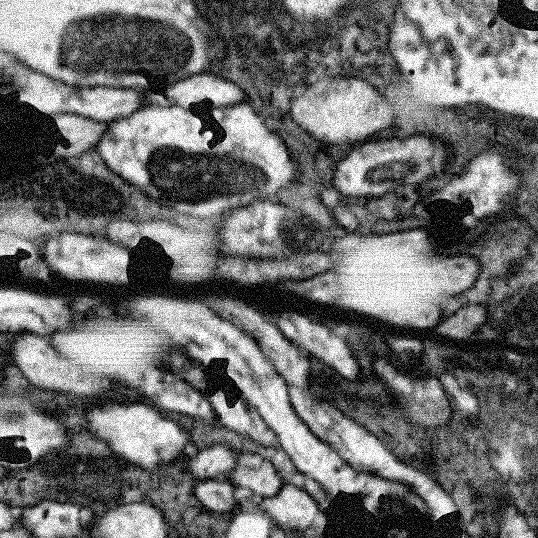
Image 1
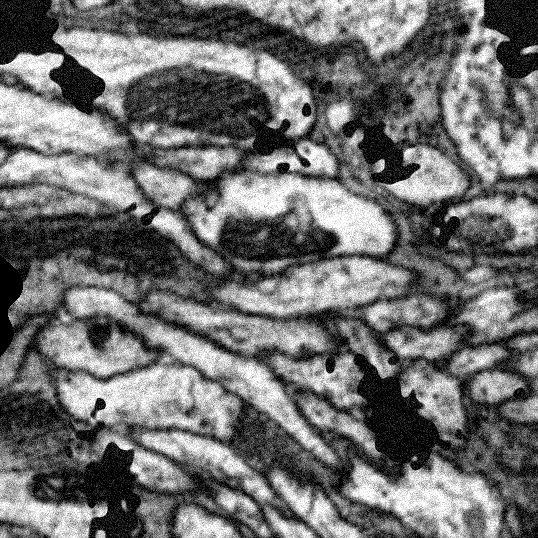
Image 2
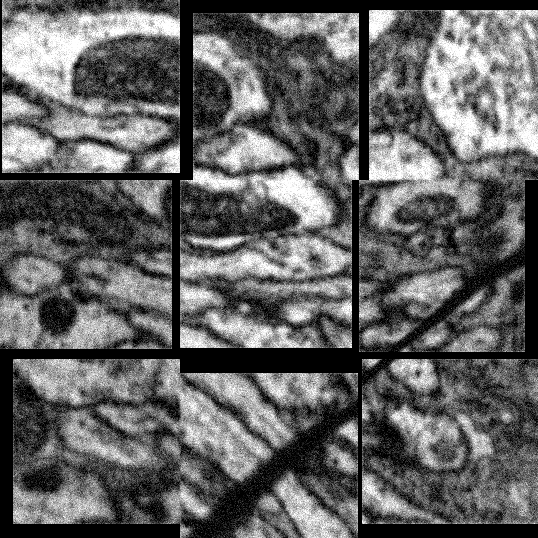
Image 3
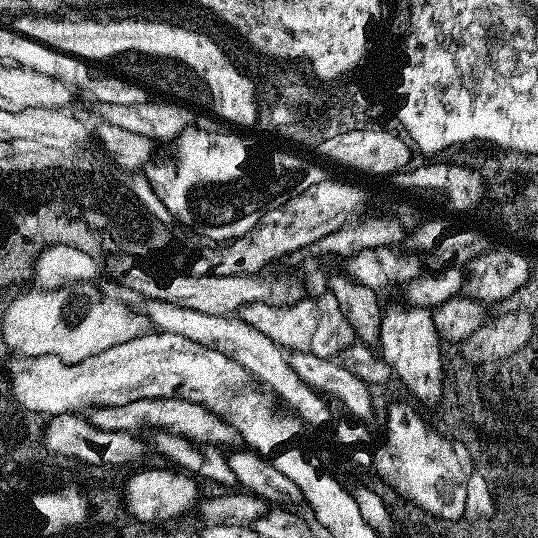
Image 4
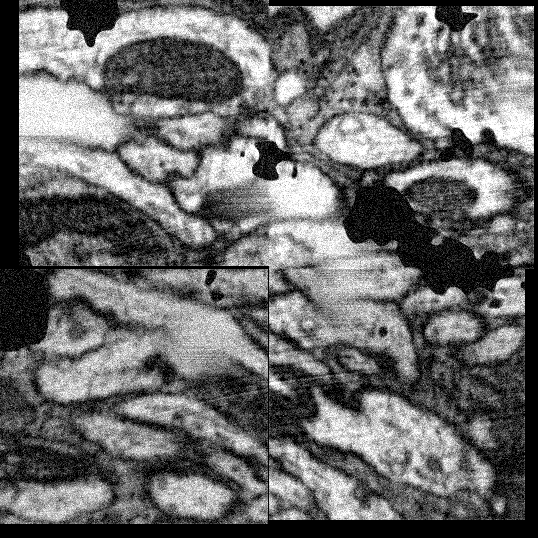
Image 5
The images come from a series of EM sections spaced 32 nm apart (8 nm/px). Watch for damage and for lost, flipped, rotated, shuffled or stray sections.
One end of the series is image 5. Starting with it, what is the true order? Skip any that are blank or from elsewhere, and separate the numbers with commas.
5, 2, 4, 3, 1

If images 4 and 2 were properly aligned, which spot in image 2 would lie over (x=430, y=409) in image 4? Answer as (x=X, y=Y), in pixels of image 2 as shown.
(x=457, y=456)

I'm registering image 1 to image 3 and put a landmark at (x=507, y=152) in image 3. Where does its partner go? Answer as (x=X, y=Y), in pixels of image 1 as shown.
(x=465, y=106)

